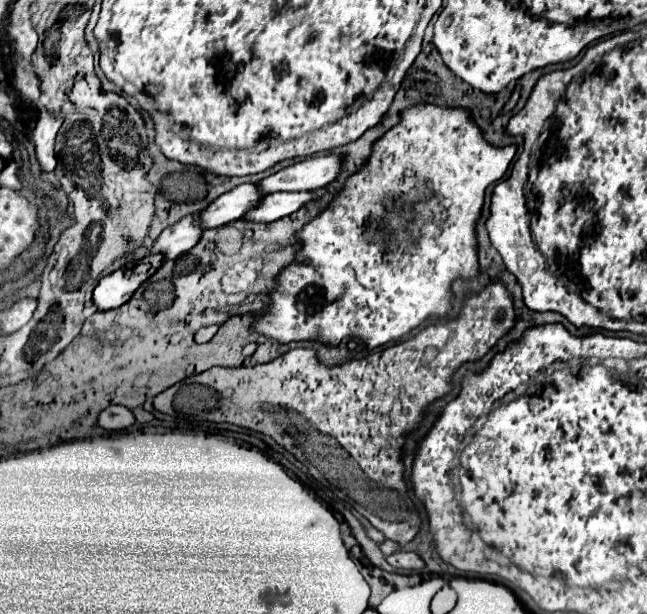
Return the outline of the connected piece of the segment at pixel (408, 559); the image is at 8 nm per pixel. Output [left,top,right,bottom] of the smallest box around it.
[387,550,425,570]

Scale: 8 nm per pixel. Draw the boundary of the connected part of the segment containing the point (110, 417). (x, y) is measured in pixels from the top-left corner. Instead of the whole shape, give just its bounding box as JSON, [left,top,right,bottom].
[97,406,135,430]

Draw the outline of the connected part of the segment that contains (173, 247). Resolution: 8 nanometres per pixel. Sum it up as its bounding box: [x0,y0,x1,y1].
[151,212,203,260]

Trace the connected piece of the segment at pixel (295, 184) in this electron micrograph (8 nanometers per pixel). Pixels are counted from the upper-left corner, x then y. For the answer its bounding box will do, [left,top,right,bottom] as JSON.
[259,154,343,192]

